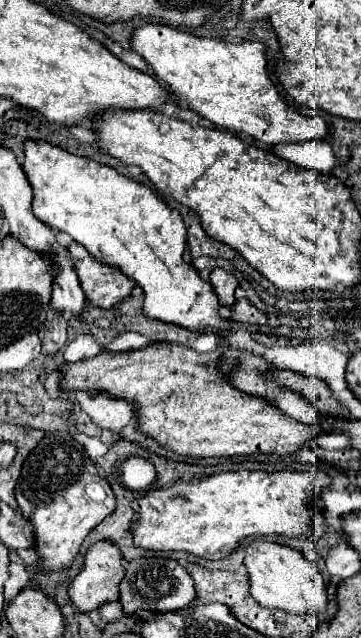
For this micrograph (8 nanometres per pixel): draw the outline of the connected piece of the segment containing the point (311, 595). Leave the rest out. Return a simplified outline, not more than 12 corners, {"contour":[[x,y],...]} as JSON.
{"contour":[[271,541],[245,549],[251,597],[291,615],[327,611],[319,569]]}

